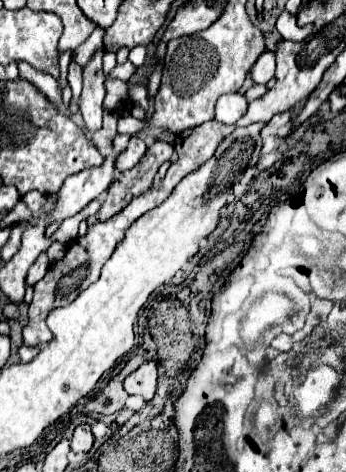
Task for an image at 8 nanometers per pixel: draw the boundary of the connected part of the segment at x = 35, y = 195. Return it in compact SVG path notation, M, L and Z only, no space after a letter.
M29 191L29 193L25 193L21 199L23 199L23 203L25 203L33 213L37 213L37 211L41 209L41 205L47 203L47 197L45 197L43 193L39 193L39 191Z

